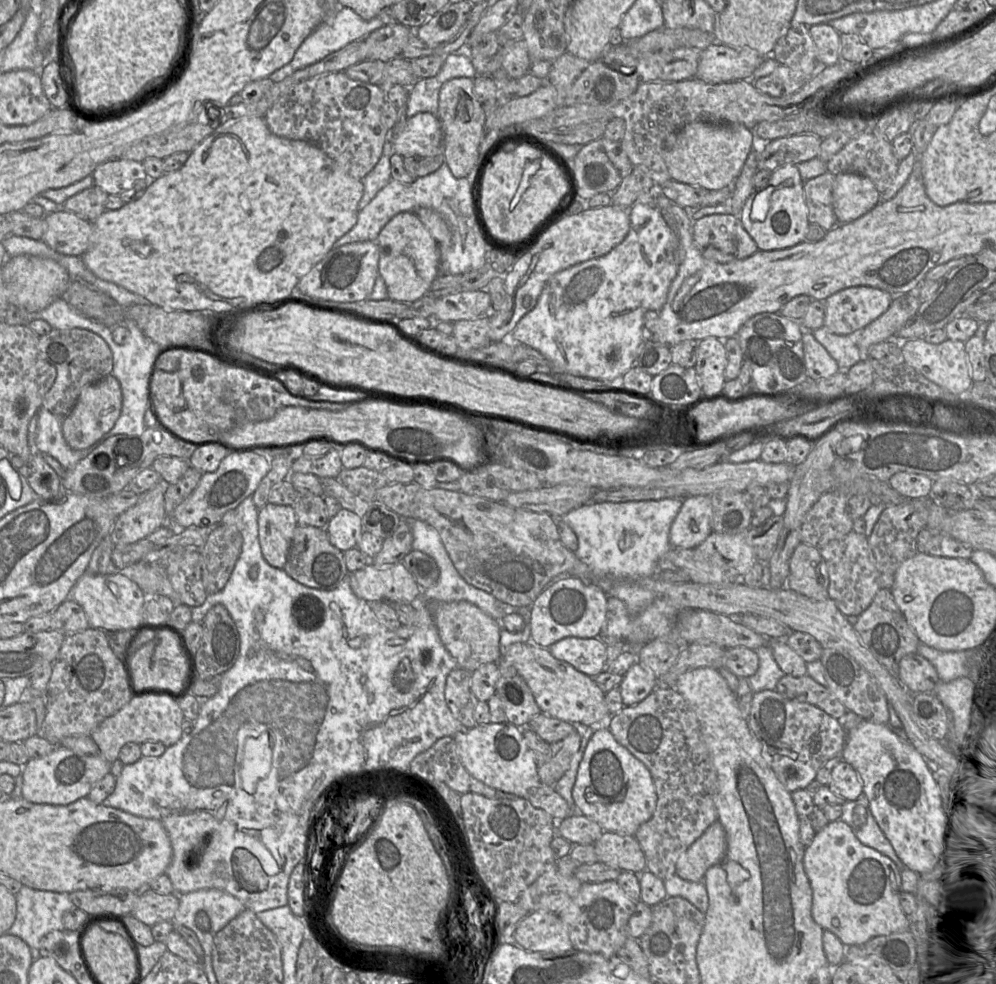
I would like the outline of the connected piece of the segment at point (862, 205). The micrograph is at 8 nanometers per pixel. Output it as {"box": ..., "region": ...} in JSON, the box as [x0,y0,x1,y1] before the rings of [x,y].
{"box":[832,173,881,224],"region":[[[857,173],[835,176],[832,196],[838,224],[847,224],[862,217],[880,202],[881,194],[868,177]]]}

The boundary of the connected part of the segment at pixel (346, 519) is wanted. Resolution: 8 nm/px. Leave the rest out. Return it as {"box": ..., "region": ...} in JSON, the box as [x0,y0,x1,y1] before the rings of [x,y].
{"box":[326,509,363,552],"region":[[[341,509],[330,518],[326,531],[333,546],[345,552],[355,548],[363,533],[362,519],[354,511]]]}

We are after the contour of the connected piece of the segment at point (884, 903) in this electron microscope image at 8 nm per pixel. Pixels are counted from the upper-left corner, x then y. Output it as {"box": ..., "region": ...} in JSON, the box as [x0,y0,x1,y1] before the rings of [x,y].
{"box":[803,820,909,946],"region":[[[842,820],[829,822],[805,847],[803,866],[812,887],[811,914],[824,930],[833,932],[845,946],[862,946],[869,939],[909,929],[909,916],[900,905],[901,871],[879,851],[862,844]]]}

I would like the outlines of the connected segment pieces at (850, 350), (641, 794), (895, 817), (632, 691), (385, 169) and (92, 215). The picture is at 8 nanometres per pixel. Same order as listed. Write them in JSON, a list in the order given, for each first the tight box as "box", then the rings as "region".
[{"box":[812,327,862,374],"region":[[[825,327],[814,330],[812,334],[837,362],[839,372],[848,374],[850,368],[861,361],[862,356],[854,342],[854,334],[838,335]]]},{"box":[572,720,657,836],"region":[[[608,720],[592,728],[594,732],[583,753],[572,789],[577,813],[596,822],[603,831],[635,836],[639,826],[652,817],[656,807],[657,794],[652,776],[641,761],[615,740],[608,728]]]},{"box":[841,719,949,872],"region":[[[866,719],[847,733],[841,757],[858,773],[863,784],[863,793],[869,800],[872,815],[897,856],[915,872],[930,868],[943,855],[949,815],[943,804],[939,785],[930,773],[924,757],[910,742],[900,739],[888,723],[879,724]]]},{"box":[619,663,658,706],"region":[[[634,663],[625,673],[619,688],[624,706],[634,706],[644,700],[658,684],[658,678],[647,667]]]},{"box":[358,140,394,212],"region":[[[388,140],[384,143],[382,155],[376,166],[362,179],[363,196],[358,203],[358,212],[364,209],[391,180],[390,158],[394,154],[393,145]]]},{"box":[62,186,108,222],"region":[[[93,186],[70,197],[62,207],[93,222],[106,211],[108,195],[101,188]]]}]

